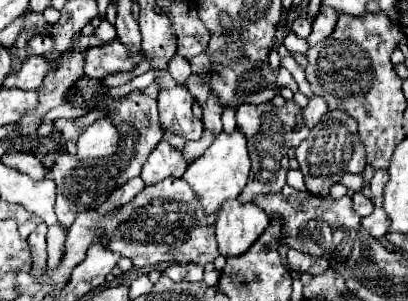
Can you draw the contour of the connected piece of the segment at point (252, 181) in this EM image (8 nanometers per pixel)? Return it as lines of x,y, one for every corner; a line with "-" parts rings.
287,101
281,109
275,105
241,105
237,109
237,125
239,129
243,129
245,137
247,137
247,145
249,145
249,157
251,157
251,173
249,173
249,181
241,191
241,199
239,203
253,203
257,197
261,195
269,195
269,193
279,193
279,189
283,189
285,185
285,175
289,171
289,157
287,157
287,149
289,147
297,147
309,133
307,125
303,125
303,117
301,117
303,109
297,107
293,101

